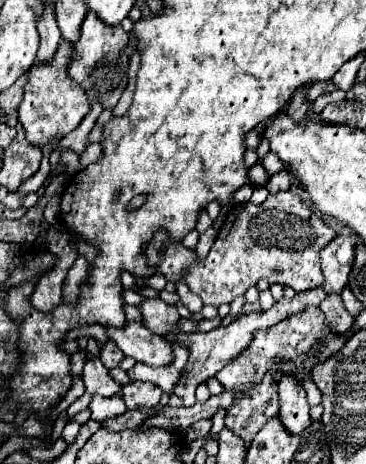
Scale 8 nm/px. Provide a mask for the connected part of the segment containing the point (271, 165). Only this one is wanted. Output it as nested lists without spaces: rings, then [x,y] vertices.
[[[269,151],[269,155],[265,155],[265,159],[263,159],[263,167],[267,169],[267,173],[269,173],[269,175],[273,175],[273,173],[277,173],[277,171],[285,169],[285,167],[283,167],[283,163],[281,163],[281,159],[277,159],[275,155],[271,155],[271,151]]]

